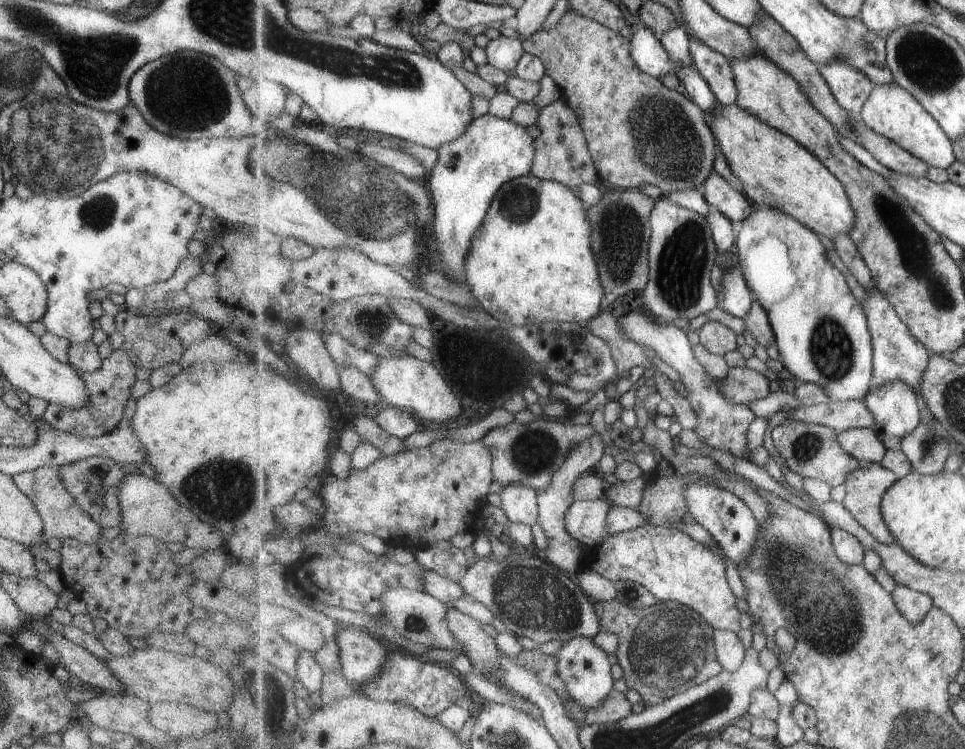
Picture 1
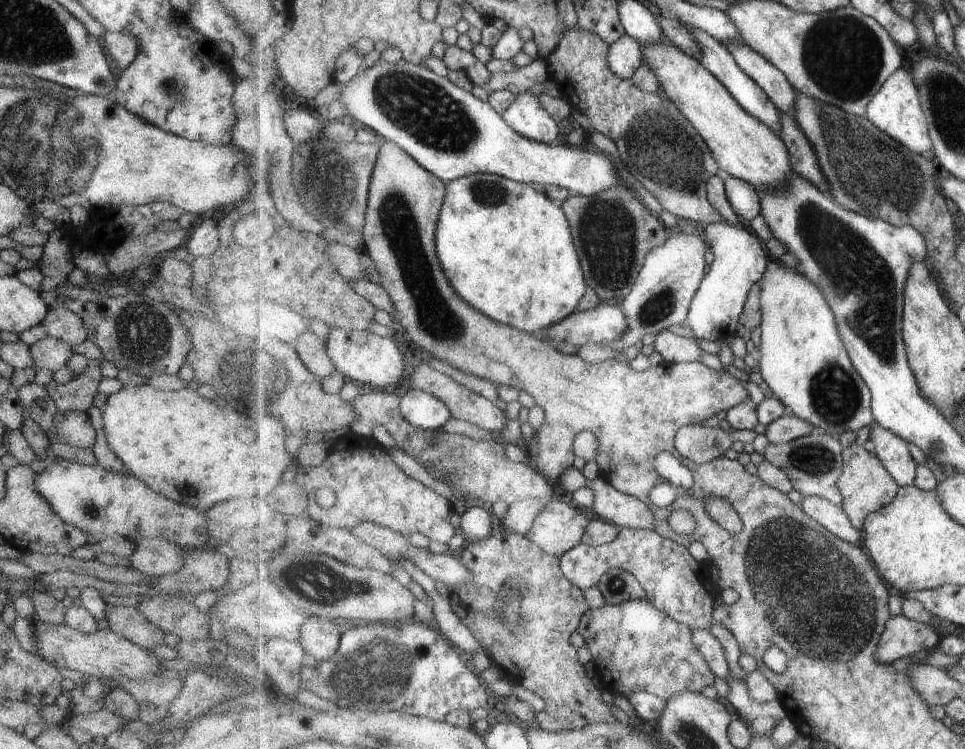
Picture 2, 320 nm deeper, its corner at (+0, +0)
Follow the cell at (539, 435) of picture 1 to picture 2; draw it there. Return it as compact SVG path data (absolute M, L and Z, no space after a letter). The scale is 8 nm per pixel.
M427 364L419 366L419 368L413 372L413 376L411 376L411 386L429 391L431 394L437 396L437 398L444 400L455 418L475 423L477 426L487 429L489 432L500 433L500 430L508 423L509 419L507 418L507 414L505 414L502 404L491 402L488 398L458 383L449 375L429 368Z

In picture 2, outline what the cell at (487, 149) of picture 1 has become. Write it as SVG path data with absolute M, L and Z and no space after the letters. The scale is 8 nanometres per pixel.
M522 90L502 115L519 134L531 140L555 142L561 134L555 118L542 105L540 98L529 91Z

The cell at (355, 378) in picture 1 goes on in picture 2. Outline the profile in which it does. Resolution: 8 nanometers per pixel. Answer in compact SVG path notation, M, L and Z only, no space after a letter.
M307 331L296 340L295 348L308 369L315 373L320 380L337 370L335 363L330 359L327 340Z

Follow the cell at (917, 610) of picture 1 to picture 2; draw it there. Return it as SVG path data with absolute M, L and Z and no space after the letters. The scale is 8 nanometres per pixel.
M902 612L891 617L886 624L875 658L883 664L891 665L903 656L917 654L921 650L933 650L939 646L941 639L941 634L935 627L910 619Z

